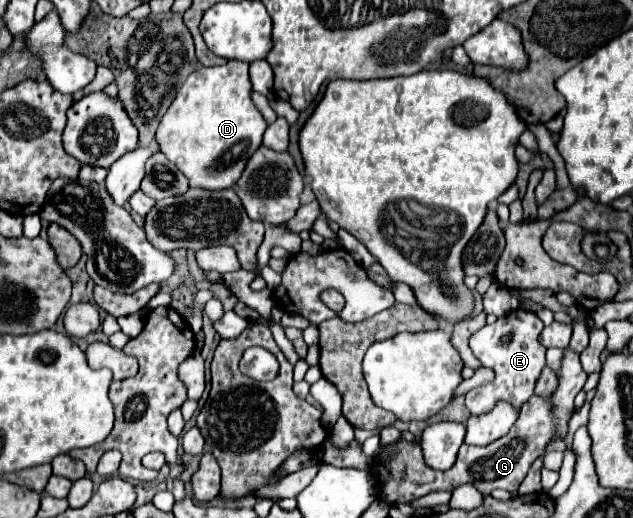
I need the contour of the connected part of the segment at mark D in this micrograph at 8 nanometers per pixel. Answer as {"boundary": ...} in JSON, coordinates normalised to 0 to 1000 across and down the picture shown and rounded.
{"boundary":[[[360,116],[354,127],[319,127],[294,151],[253,232],[246,270],[262,305],[300,347],[300,359],[351,367],[376,347],[389,309],[411,286],[420,243],[398,197],[392,124]]]}

